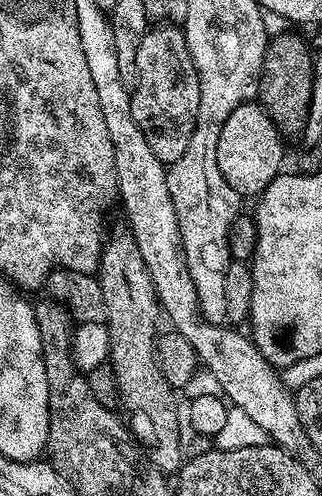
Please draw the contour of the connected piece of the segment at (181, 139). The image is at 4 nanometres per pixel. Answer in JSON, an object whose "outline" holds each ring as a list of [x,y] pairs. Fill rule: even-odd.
{"outline":[[[157,23],[143,35],[137,52],[137,83],[132,86],[129,102],[131,103],[131,115],[135,119],[135,127],[139,127],[139,131],[143,131],[143,139],[147,139],[147,147],[151,147],[155,159],[159,159],[161,164],[166,167],[173,165],[175,159],[181,158],[183,151],[187,151],[187,142],[191,139],[191,131],[195,131],[195,119],[199,115],[199,75],[195,71],[195,63],[189,54],[185,30],[180,24]]]}

